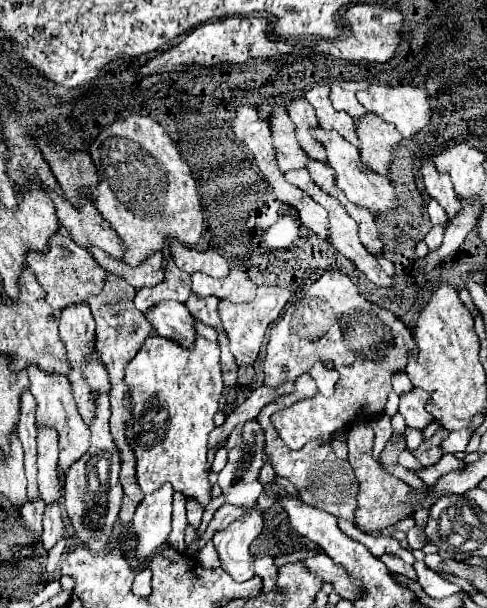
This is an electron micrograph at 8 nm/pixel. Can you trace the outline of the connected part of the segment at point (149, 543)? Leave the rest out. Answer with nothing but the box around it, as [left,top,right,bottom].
[132,484,172,562]

